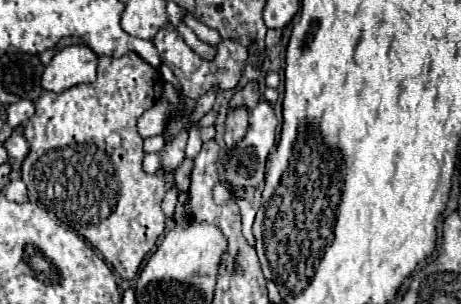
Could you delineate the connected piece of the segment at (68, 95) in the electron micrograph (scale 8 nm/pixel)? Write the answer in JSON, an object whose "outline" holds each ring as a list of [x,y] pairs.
{"outline":[[[128,52],[116,60],[104,56],[98,62],[98,78],[94,82],[72,86],[60,94],[44,92],[36,102],[34,116],[24,126],[30,152],[22,164],[22,180],[30,200],[54,212],[58,220],[84,236],[124,280],[136,278],[142,260],[156,248],[166,224],[160,208],[166,194],[164,176],[142,170],[144,140],[136,128],[136,120],[158,102],[162,88],[164,80],[160,72],[138,54]]]}

